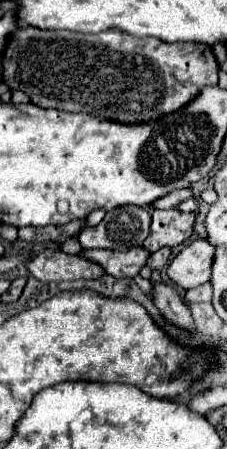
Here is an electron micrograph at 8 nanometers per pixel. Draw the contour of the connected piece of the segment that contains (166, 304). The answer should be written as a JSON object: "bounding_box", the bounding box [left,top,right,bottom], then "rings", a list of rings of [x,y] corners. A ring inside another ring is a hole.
{"bounding_box":[155,285,195,333],"rings":[[[155,285],[155,307],[159,309],[159,313],[175,327],[187,331],[187,333],[195,333],[195,323],[193,317],[189,313],[189,309],[183,305],[183,299],[179,297],[179,293],[175,291],[175,287],[171,285]]]}

